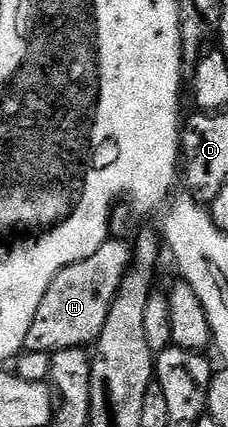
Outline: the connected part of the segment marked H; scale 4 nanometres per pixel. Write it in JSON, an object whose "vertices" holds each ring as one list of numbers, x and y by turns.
{"vertices":[[109,239,90,255,90,259,82,259,63,269,54,283,50,283,46,295,42,295,42,303,38,303,38,315,34,315,34,323,30,323,24,349,51,355,63,349,82,349,95,343,102,327,106,327,106,315,110,315,112,301,131,263,132,245]]}

